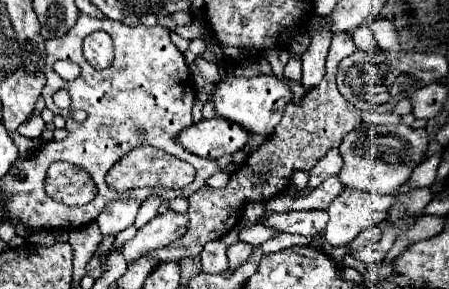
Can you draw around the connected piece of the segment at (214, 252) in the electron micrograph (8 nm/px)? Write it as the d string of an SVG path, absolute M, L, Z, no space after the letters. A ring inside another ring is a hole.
M238 225L234 227L234 231L230 231L230 235L224 235L222 239L214 239L208 241L200 253L200 263L202 263L202 273L222 273L228 267L228 257L226 257L226 249L230 245L236 245L240 241L240 231L244 227Z

